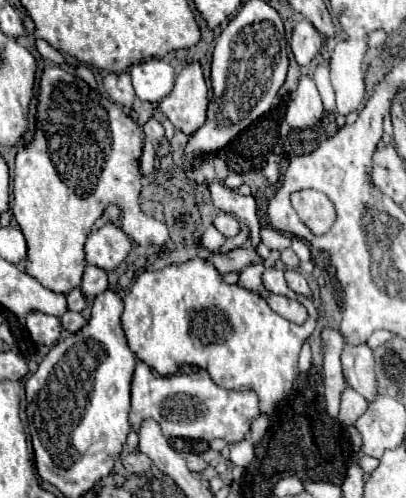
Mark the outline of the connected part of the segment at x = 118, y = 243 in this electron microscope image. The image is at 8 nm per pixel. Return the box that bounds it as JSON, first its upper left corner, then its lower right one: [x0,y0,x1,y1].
[86,223,130,271]

